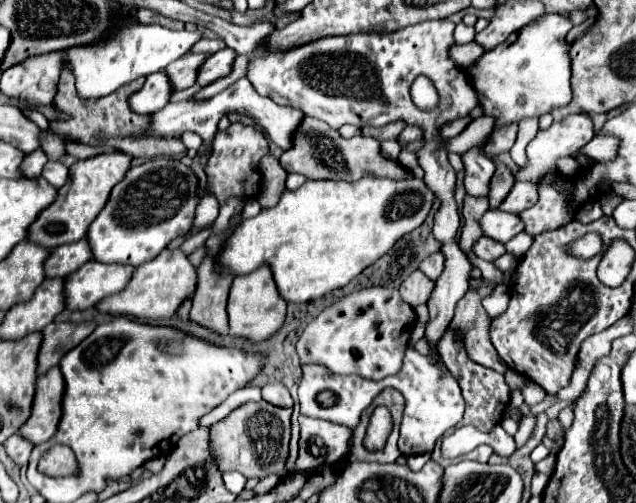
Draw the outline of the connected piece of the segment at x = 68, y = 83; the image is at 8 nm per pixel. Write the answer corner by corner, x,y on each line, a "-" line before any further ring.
64,69
60,83
58,83
58,95
56,95
54,107
62,109
68,115
68,119
50,123
50,129
54,133
66,133
66,135
70,135
70,137
74,137
74,139
78,139
80,143
86,143
86,145
112,145
112,147
116,147
118,151
124,151
130,157
152,159
161,155
182,155
186,151
186,147
180,139
140,139
140,141
132,139
132,133
146,129
148,119
150,119
148,115
136,115
136,113
130,113
130,109
128,109
128,95
138,91
144,85
144,81
146,81
144,77
138,77
136,81
122,85
120,89
116,89
114,93
110,93
102,99
86,101
86,99
80,99
76,95
74,75
70,73
70,69

